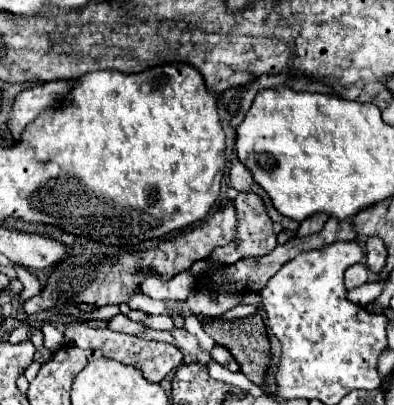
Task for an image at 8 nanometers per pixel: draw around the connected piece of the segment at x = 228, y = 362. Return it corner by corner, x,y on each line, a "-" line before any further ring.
217,344
217,346
211,350
211,356
213,356
213,360
215,360
217,364
229,368
231,372
239,372
239,364
235,362
235,358
231,356
231,352
229,352
227,348
223,348
223,346

